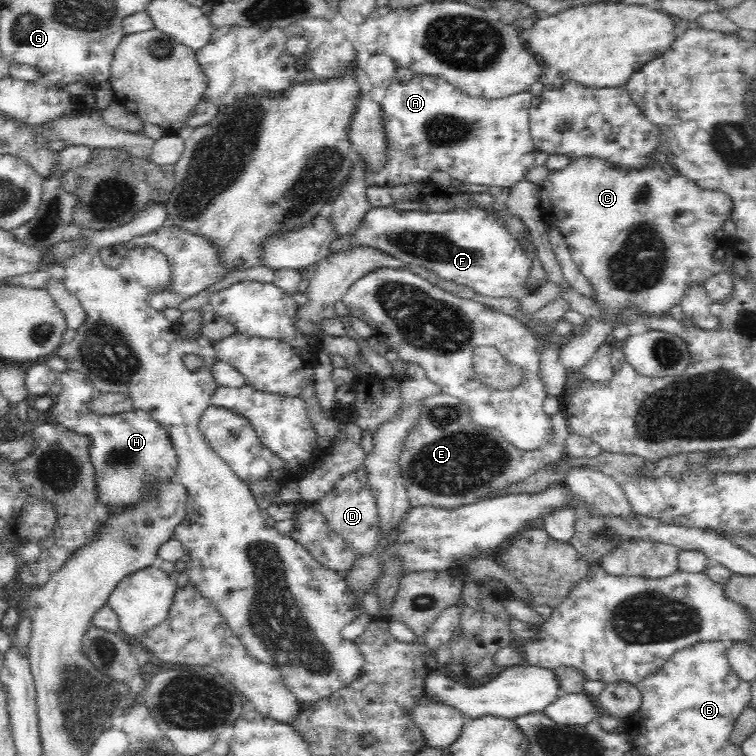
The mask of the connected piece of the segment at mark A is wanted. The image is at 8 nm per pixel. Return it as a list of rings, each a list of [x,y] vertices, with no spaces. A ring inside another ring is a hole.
[[[416,74],[408,82],[402,83],[395,80],[386,91],[384,100],[381,102],[383,107],[383,120],[387,131],[387,138],[389,141],[389,152],[391,153],[387,168],[381,171],[375,177],[375,185],[380,187],[396,187],[401,185],[410,186],[410,184],[417,183],[420,180],[428,179],[435,172],[445,172],[450,176],[453,182],[459,181],[466,183],[472,188],[485,189],[490,186],[500,188],[510,188],[515,186],[524,178],[528,170],[534,165],[534,152],[536,152],[534,143],[529,134],[529,111],[531,108],[531,100],[534,96],[528,92],[520,92],[520,94],[513,94],[506,98],[496,98],[494,100],[484,100],[483,98],[472,98],[458,90],[452,83],[449,83],[445,78],[433,77],[429,78],[425,75]]]

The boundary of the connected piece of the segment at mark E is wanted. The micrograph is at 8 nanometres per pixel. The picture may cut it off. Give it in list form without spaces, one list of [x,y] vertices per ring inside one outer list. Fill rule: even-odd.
[[[448,394],[420,399],[417,409],[417,421],[405,434],[396,459],[411,506],[450,508],[472,504],[490,494],[502,494],[534,476],[542,466],[554,465],[566,458],[569,432],[561,411],[549,415],[551,439],[536,450],[522,451],[508,444],[495,430],[474,426],[466,405]]]

